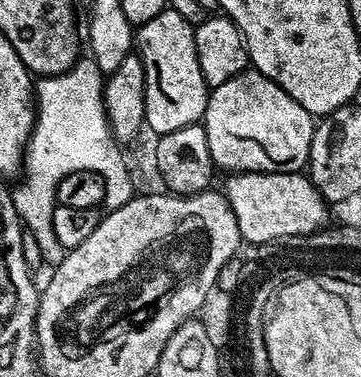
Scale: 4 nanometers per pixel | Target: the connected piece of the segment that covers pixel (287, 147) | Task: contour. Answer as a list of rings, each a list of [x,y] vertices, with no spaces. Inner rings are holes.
[[[246,68],[239,76],[231,76],[224,84],[212,87],[207,100],[203,125],[207,132],[207,148],[211,148],[211,160],[218,171],[235,174],[295,174],[309,165],[312,136],[315,127],[314,115],[291,100],[275,80],[259,71]]]

